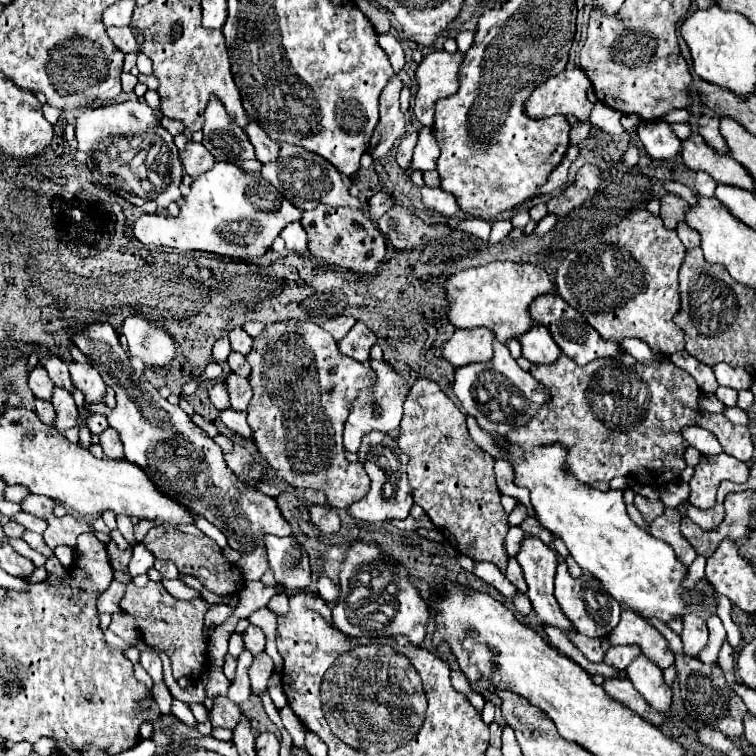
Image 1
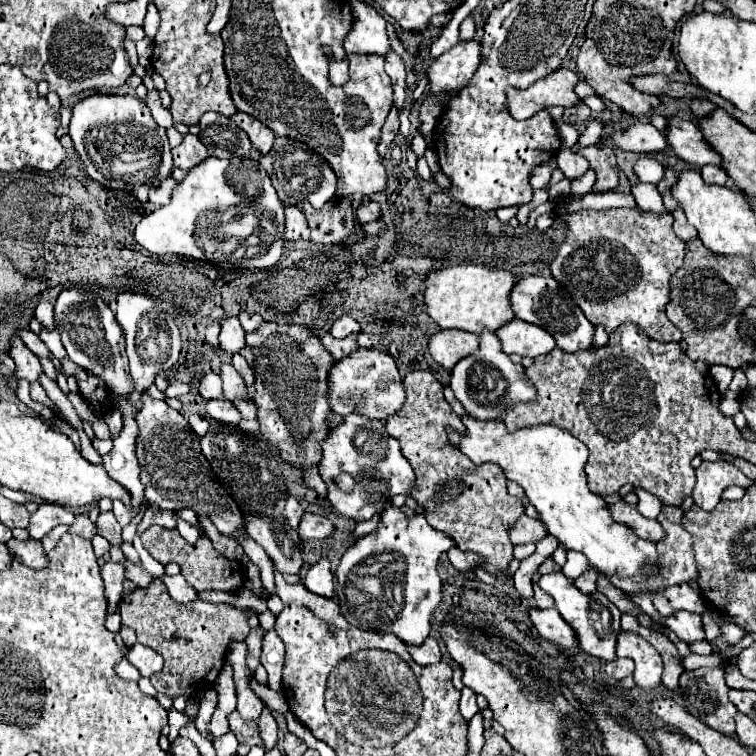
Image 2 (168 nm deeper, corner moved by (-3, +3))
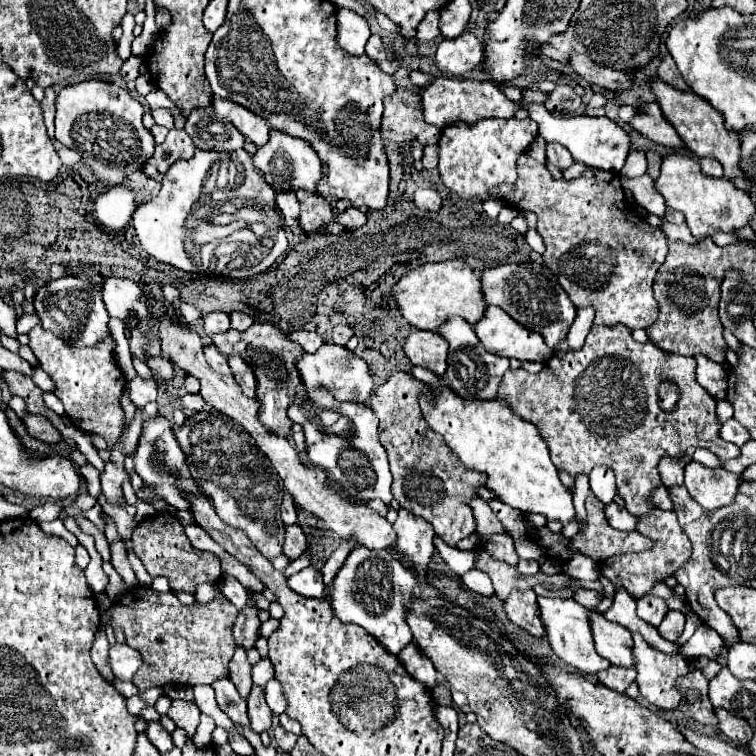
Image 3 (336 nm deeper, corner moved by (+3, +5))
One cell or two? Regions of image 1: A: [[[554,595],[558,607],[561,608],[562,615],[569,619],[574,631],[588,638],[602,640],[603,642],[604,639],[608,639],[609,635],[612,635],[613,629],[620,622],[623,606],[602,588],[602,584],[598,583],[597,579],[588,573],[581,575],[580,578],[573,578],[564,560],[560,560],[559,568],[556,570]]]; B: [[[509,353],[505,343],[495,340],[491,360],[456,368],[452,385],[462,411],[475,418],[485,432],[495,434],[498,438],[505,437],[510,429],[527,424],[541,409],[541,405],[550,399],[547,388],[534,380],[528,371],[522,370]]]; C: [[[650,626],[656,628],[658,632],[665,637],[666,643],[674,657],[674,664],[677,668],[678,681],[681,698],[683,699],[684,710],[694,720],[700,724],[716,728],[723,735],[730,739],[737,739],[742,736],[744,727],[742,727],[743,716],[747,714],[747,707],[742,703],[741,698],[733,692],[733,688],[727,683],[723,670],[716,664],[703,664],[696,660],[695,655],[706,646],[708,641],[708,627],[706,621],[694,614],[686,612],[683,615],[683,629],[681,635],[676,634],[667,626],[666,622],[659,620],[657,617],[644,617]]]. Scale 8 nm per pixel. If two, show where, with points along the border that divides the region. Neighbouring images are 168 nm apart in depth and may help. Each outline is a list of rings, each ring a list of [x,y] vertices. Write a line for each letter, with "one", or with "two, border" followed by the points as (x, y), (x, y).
A: one
B: one
C: two, border (680, 636), (683, 651), (694, 657)

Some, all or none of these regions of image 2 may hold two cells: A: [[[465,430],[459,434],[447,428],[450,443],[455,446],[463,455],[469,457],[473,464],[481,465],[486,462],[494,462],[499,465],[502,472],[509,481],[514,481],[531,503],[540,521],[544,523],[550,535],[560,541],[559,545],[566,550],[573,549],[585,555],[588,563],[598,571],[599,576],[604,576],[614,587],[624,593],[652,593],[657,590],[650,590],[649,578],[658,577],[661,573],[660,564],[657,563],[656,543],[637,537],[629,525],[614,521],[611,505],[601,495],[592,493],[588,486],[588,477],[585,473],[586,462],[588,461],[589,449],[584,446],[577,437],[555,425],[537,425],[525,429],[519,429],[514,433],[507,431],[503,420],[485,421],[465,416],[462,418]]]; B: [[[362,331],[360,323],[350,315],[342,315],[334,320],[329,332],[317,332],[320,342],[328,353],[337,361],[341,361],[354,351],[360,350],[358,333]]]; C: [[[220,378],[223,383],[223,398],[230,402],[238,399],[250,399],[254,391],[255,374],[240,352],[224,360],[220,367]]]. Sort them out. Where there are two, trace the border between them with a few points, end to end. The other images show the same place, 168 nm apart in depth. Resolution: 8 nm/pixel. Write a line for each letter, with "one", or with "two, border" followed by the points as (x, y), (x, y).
A: one
B: two, border (329, 331), (337, 338), (343, 338), (353, 332), (357, 333)
C: two, border (229, 359), (230, 364), (243, 378), (250, 394)

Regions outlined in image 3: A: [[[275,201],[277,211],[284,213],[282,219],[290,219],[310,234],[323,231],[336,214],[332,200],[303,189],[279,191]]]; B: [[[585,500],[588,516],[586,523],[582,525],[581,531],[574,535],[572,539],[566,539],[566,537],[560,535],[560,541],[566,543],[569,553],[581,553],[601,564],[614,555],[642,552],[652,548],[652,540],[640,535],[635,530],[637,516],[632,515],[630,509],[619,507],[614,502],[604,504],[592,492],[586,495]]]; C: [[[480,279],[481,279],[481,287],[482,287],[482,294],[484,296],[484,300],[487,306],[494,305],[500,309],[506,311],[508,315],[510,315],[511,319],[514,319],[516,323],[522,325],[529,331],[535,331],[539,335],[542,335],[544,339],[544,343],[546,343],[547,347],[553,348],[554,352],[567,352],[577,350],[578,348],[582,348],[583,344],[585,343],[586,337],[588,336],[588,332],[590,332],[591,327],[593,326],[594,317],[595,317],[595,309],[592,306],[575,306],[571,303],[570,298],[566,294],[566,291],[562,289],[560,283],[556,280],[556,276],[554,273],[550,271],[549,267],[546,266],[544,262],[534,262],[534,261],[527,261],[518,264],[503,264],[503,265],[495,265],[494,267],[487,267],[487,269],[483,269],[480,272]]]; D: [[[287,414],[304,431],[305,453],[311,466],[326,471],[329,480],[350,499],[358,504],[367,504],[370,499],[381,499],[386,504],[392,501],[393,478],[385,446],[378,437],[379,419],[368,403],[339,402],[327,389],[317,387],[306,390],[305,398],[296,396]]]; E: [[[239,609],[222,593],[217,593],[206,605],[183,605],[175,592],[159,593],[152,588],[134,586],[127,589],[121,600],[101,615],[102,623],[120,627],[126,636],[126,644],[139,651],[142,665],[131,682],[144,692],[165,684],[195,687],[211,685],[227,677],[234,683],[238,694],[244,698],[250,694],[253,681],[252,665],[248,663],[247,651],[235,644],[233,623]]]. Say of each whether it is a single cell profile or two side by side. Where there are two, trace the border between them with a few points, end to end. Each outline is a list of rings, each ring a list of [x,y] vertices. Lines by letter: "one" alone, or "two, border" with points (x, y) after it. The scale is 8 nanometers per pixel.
A: two, border (295, 190), (294, 194), (299, 209), (298, 223)
B: two, border (605, 504), (603, 506), (604, 516), (614, 528), (626, 531), (634, 530)
C: two, border (575, 306), (575, 316), (569, 325), (567, 333), (562, 340), (552, 347)
D: one
E: two, border (235, 644), (227, 668), (228, 677)

